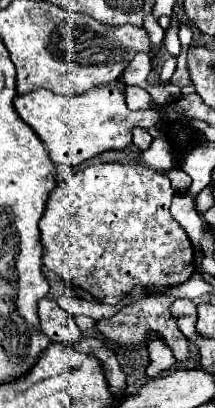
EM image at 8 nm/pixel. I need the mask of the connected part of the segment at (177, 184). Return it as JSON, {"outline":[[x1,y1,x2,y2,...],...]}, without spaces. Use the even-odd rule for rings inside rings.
{"outline":[[178,167,170,169,170,171,168,171,168,177,170,177,170,181,172,181,172,185,174,185,174,189,176,189,178,193,186,193,186,191,188,191,188,187,190,187,190,177,188,177,182,169,178,169]]}

